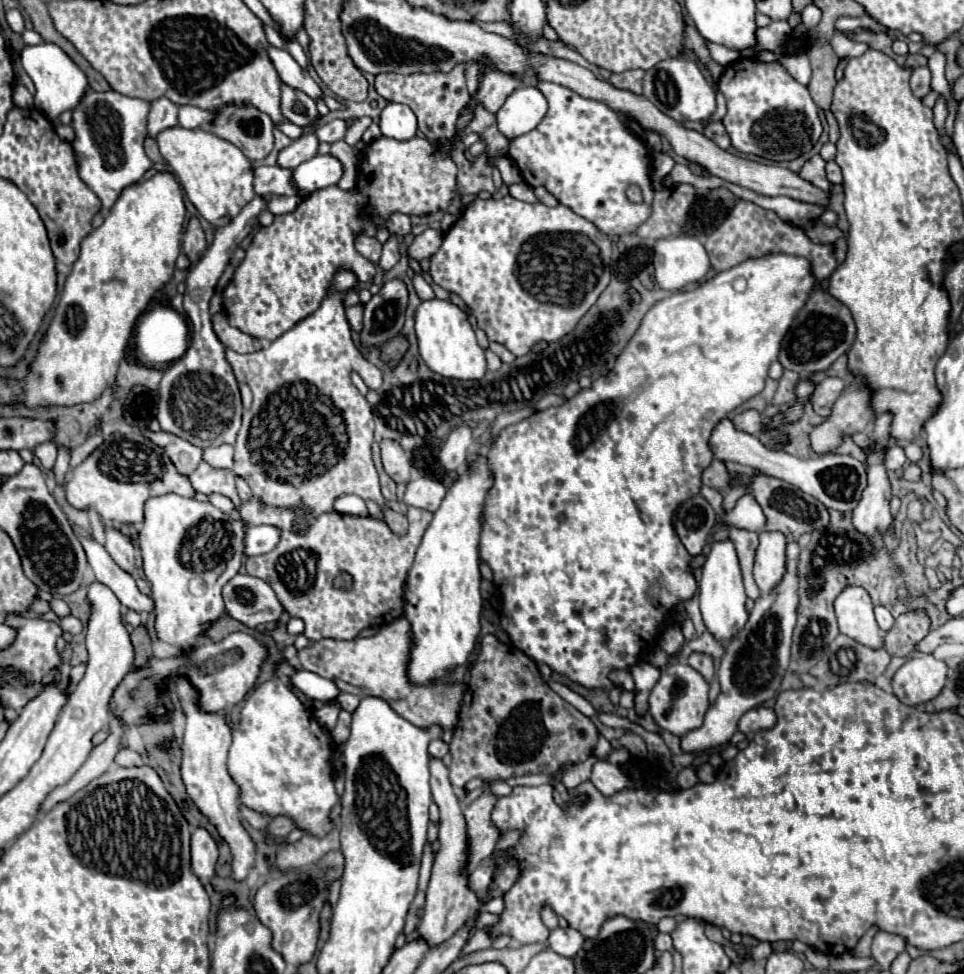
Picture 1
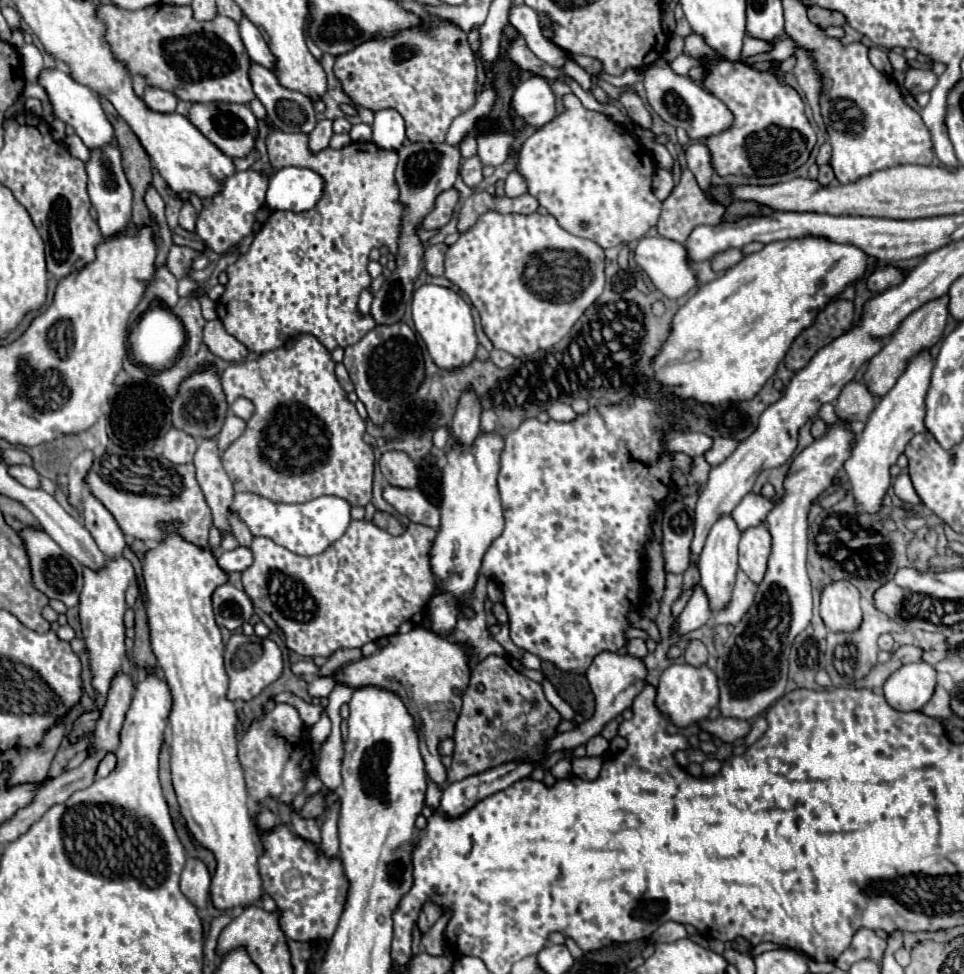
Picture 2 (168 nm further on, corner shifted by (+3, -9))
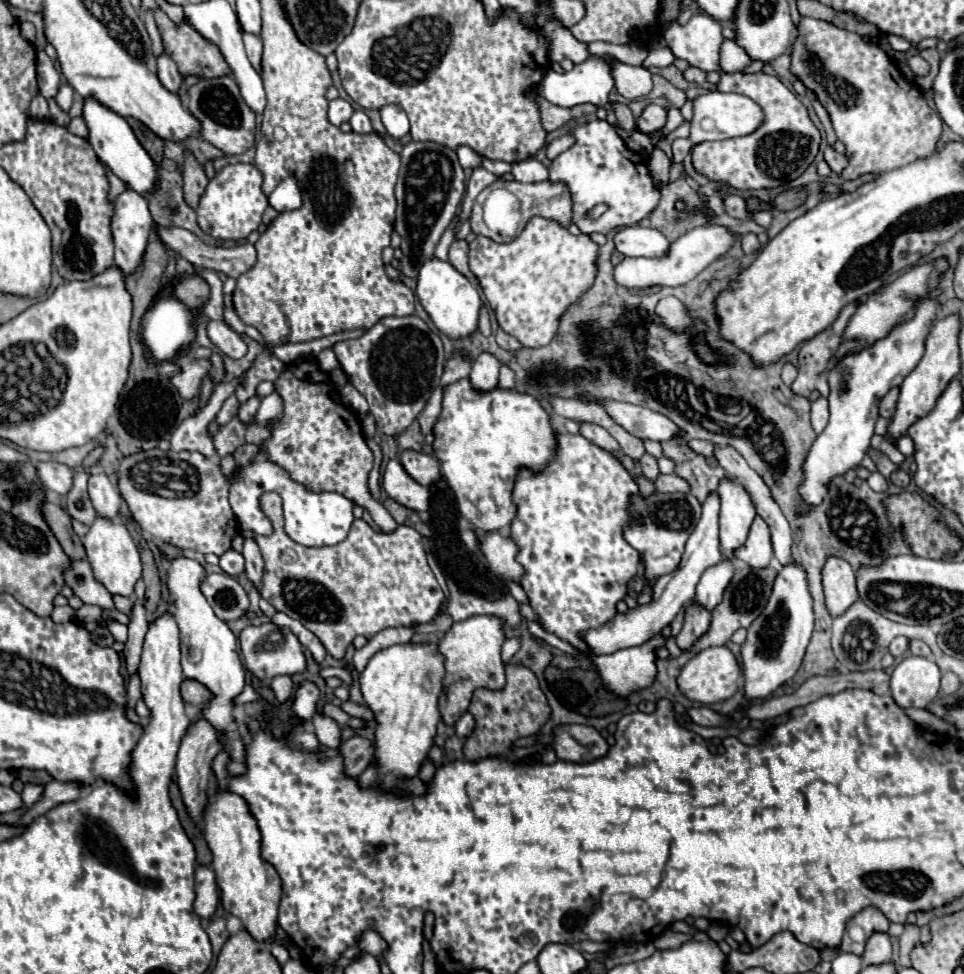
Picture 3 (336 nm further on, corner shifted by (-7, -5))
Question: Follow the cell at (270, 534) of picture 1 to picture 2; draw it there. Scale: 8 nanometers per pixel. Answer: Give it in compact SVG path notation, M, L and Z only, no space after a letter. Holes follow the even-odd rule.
M238 546L236 550L230 550L230 552L220 552L220 556L218 556L218 566L228 574L244 572L250 564L252 564L252 552L242 546Z

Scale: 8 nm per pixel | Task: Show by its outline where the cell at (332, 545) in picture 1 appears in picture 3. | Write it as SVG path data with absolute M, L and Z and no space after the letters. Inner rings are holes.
M263 494L260 507L276 526L270 536L254 534L264 556L260 594L278 612L302 622L334 658L342 660L344 650L360 634L370 640L384 628L416 626L438 614L444 592L428 566L422 536L414 528L376 532L364 520L354 520L348 538L340 544L308 548L286 536L278 494Z

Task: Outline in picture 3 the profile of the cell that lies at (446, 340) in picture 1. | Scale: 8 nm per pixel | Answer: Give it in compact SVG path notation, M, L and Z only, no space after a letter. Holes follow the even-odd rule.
M436 258L428 260L418 276L418 288L416 296L424 310L428 312L434 326L446 334L452 340L462 340L472 336L472 332L478 330L478 314L482 308L482 300L478 290L460 274L456 272L448 262L440 262Z

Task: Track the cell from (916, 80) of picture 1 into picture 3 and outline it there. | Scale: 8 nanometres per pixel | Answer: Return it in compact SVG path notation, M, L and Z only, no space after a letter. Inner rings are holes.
M912 56L912 58L908 60L908 66L910 66L910 70L912 70L916 76L926 76L926 74L930 72L928 62L926 62L924 58L920 58L920 56Z

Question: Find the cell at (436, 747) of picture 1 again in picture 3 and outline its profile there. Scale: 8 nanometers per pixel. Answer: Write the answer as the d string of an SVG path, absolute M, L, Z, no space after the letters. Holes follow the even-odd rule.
M464 714L458 722L456 722L456 736L458 738L466 738L466 736L470 736L470 732L474 730L474 718L472 718L472 714Z

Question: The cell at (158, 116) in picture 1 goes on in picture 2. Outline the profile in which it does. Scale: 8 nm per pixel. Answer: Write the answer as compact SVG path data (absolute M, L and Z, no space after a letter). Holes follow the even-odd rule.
M146 86L144 100L156 112L174 112L176 102L178 102L174 92L168 92L168 90L162 90L162 88L156 88L156 86Z

